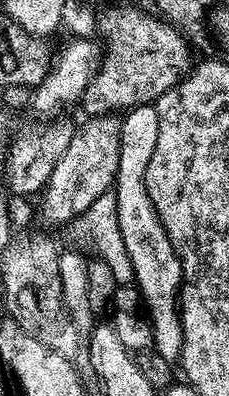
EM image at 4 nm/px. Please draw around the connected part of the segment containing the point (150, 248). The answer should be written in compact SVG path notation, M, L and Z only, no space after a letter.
M143 103L126 112L121 122L120 161L113 186L113 209L125 241L125 253L129 253L129 261L133 265L134 286L141 296L145 314L151 320L153 350L168 361L175 361L183 353L183 326L179 320L179 288L183 286L183 270L145 185L145 173L149 169L153 149L157 149L161 117L157 117L154 103Z

